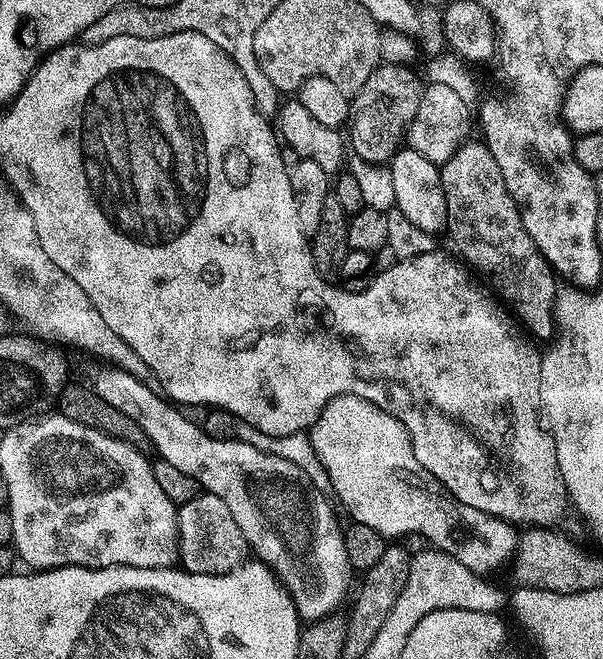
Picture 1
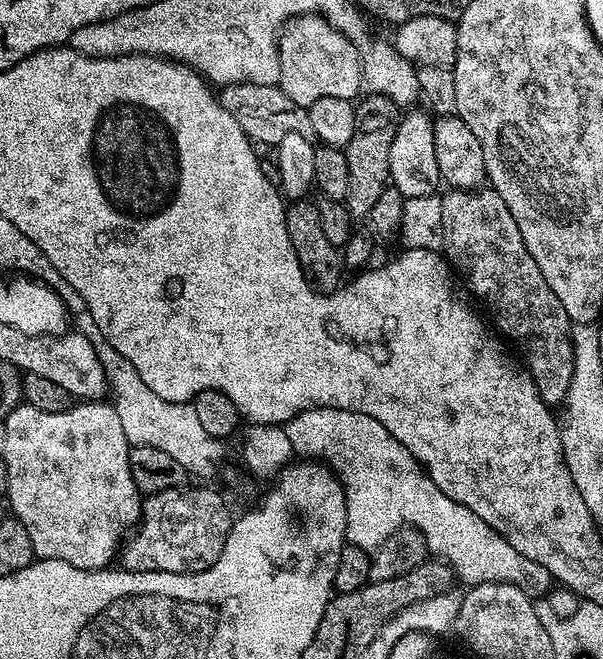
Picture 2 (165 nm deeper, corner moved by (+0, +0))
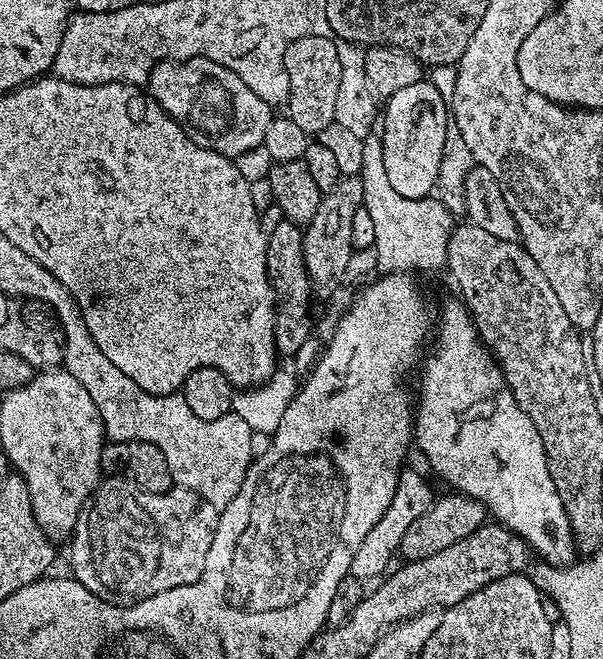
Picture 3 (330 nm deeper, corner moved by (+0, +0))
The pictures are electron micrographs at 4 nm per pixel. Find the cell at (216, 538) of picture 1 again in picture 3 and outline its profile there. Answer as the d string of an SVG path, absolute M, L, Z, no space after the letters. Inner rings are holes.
M123 478L105 479L92 493L70 537L71 575L98 598L113 602L144 600L159 592L193 584L202 578L202 570L206 570L206 554L210 554L210 542L214 542L219 521L220 512L210 502L185 488L174 486L169 492L150 494Z

